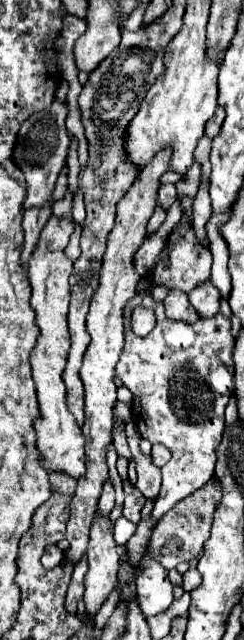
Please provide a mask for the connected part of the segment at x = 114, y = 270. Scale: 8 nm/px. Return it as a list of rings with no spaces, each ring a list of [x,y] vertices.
[[[165,149],[153,157],[153,161],[139,173],[127,195],[117,203],[117,219],[115,227],[109,233],[107,239],[107,251],[103,255],[103,267],[101,267],[101,281],[99,289],[93,295],[91,309],[87,315],[87,331],[91,335],[91,345],[85,351],[83,367],[81,367],[81,381],[85,385],[85,423],[83,423],[83,435],[85,435],[85,477],[77,481],[77,491],[71,501],[71,517],[67,523],[65,539],[69,541],[69,549],[65,549],[65,563],[77,563],[87,553],[89,545],[89,523],[95,517],[97,501],[101,495],[103,483],[109,479],[107,475],[107,463],[105,453],[107,445],[111,441],[111,427],[113,427],[113,405],[117,401],[117,385],[115,385],[115,367],[117,359],[121,355],[121,347],[125,343],[123,339],[123,309],[127,301],[135,295],[135,287],[139,281],[139,275],[133,269],[133,255],[139,249],[139,245],[145,239],[145,225],[149,217],[153,215],[153,209],[157,205],[157,189],[159,189],[159,177],[167,171],[171,159],[171,151]]]

